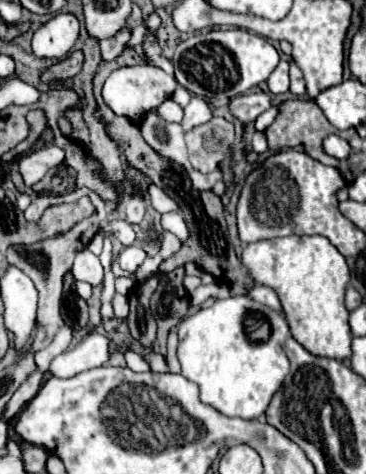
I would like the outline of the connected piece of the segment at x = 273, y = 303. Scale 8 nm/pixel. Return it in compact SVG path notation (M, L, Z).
M254 283L254 285L248 289L248 297L252 297L254 301L258 301L258 303L262 303L262 305L274 307L276 311L282 311L282 309L280 309L280 301L278 301L274 289L270 289L270 287L266 287L266 285Z

